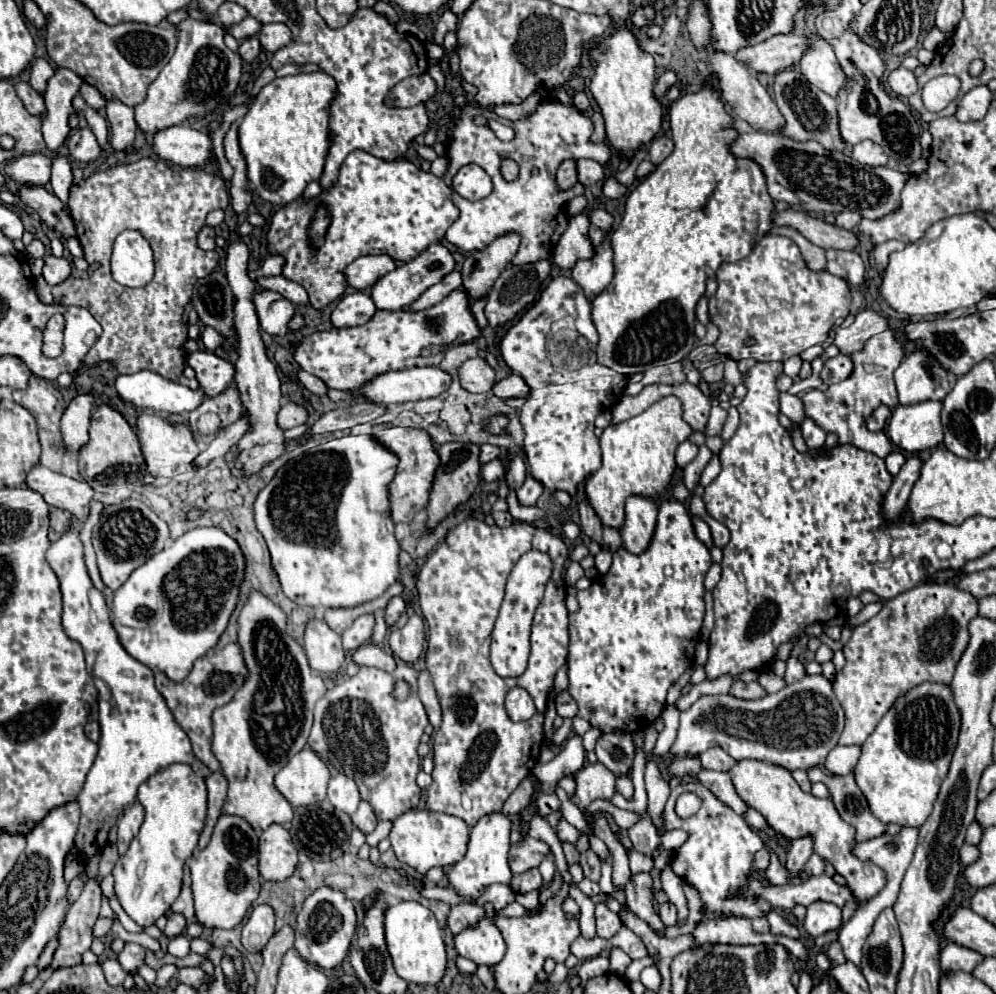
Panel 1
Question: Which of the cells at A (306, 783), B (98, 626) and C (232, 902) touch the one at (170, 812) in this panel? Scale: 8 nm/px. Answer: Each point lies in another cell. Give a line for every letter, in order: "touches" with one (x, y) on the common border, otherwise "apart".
A: apart
B: touches (158, 771)
C: touches (191, 855)

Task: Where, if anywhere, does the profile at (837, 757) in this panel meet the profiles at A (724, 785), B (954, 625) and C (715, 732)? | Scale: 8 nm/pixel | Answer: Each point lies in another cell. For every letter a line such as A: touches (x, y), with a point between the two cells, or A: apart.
A: apart
B: touches (849, 744)
C: touches (828, 754)

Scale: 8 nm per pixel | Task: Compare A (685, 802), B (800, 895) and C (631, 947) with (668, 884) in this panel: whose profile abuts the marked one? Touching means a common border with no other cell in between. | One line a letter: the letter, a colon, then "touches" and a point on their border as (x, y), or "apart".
A: apart
B: touches (675, 874)
C: apart

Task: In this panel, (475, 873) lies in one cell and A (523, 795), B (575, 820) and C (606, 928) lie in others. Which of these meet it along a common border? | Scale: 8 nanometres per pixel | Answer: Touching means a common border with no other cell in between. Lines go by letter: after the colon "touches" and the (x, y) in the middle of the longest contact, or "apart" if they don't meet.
A: touches (506, 814)
B: apart
C: apart

